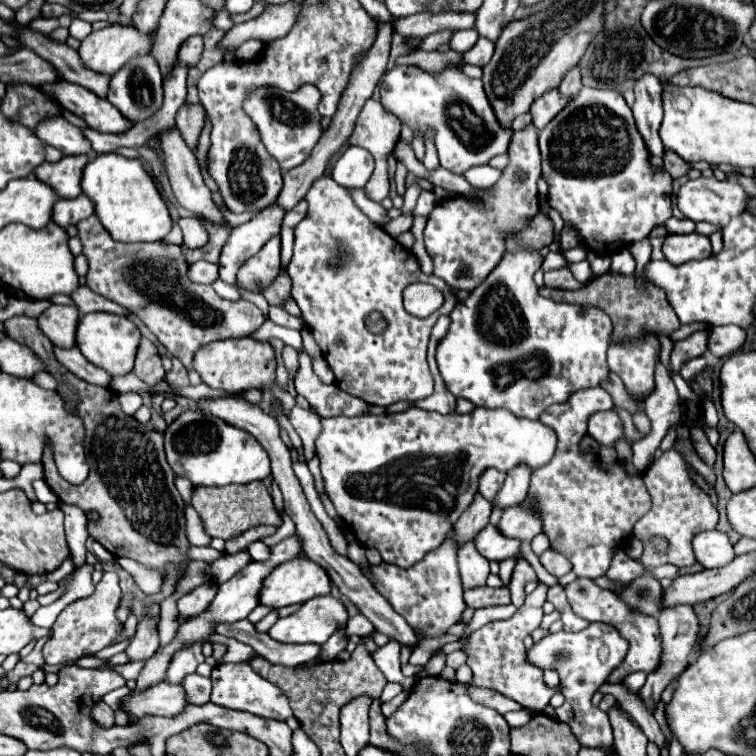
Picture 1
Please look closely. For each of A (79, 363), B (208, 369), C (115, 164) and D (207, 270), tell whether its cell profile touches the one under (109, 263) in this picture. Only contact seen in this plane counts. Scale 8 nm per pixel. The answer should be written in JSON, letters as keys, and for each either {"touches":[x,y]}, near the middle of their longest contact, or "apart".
{"A":"apart","B":{"touches":[207,344]},"C":{"touches":[122,241]},"D":{"touches":[194,281]}}

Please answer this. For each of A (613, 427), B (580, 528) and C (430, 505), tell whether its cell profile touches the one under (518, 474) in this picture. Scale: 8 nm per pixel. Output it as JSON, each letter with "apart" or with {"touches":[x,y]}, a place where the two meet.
{"A":"apart","B":{"touches":[529,484]},"C":{"touches":[520,465]}}

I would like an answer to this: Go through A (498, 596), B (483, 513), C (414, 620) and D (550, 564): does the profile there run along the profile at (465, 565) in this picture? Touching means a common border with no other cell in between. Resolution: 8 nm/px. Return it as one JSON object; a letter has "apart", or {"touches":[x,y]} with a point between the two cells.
{"A":{"touches":[475,586]},"B":{"touches":[466,543]},"C":{"touches":[459,569]},"D":"apart"}

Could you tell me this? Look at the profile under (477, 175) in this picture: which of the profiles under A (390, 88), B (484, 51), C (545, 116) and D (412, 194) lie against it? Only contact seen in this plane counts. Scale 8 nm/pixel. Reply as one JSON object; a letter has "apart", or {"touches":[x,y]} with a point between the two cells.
{"A":{"touches":[475,165]},"B":"apart","C":"apart","D":"apart"}

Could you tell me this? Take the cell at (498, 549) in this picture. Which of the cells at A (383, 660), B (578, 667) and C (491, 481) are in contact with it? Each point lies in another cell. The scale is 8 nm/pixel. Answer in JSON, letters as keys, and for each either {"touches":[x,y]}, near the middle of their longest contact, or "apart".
{"A":"apart","B":"apart","C":"apart"}

